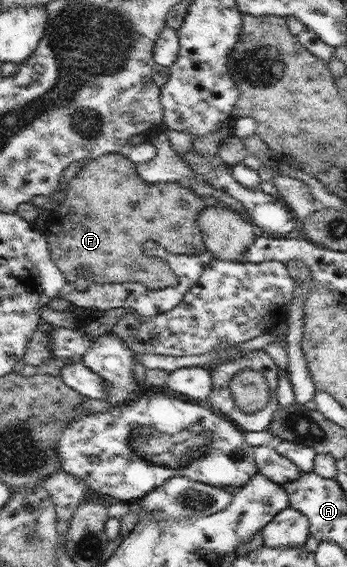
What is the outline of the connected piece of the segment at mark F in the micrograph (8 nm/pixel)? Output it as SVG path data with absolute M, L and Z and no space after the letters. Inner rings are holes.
M119 152L119 153L106 153L106 155L100 155L100 157L96 157L96 159L86 159L86 160L82 160L82 165L81 170L76 174L76 176L74 178L72 178L72 180L69 182L68 187L67 187L67 192L65 193L65 200L61 201L59 203L59 206L56 207L56 209L52 210L49 212L48 214L48 218L49 220L46 222L46 230L45 230L45 236L46 236L46 241L48 243L48 249L50 249L50 255L51 258L54 260L54 263L56 264L56 267L58 267L58 269L60 269L61 273L64 275L64 278L67 279L67 281L74 285L74 287L78 290L78 291L86 291L88 289L88 286L90 286L91 283L98 283L98 284L106 284L106 283L128 283L128 282L139 282L142 283L144 285L146 285L146 287L149 290L156 290L156 289L160 289L160 288L166 288L166 287L172 287L172 286L176 286L178 285L178 279L177 276L172 272L172 269L170 268L170 266L168 266L168 262L166 260L164 260L163 258L160 257L149 257L148 255L146 255L144 253L144 248L142 247L142 245L144 245L145 241L150 241L150 239L152 239L152 241L162 245L162 247L164 247L164 249L166 249L166 251L169 251L170 253L174 254L174 255L182 255L182 254L186 254L186 255L198 255L199 253L204 253L204 251L206 251L206 246L205 246L205 242L204 239L202 237L202 230L200 230L200 226L198 226L198 215L200 215L200 213L202 213L202 211L204 211L204 207L207 207L206 204L204 204L204 201L202 200L202 198L200 198L200 196L198 194L195 194L190 187L187 186L187 184L184 183L178 183L178 182L156 182L156 183L150 183L150 182L146 182L144 181L144 179L142 179L142 177L140 177L140 175L138 175L138 173L136 173L136 164L132 163L131 159L128 159L126 154L124 154L123 152ZM79 266L86 266L88 267L88 269L91 269L94 273L94 277L91 278L91 280L89 279L85 279L82 277L79 277L77 275L77 269Z

